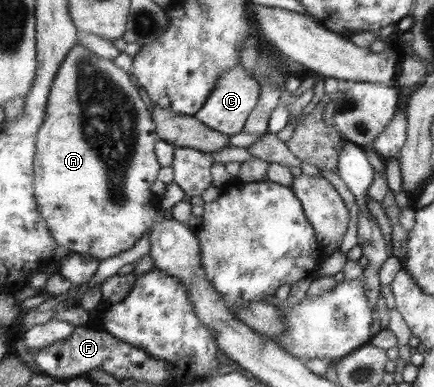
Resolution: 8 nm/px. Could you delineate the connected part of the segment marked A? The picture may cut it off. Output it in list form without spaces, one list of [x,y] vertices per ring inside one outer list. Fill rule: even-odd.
[[[75,43],[63,57],[55,82],[51,81],[47,114],[34,140],[34,201],[39,202],[39,218],[46,223],[56,246],[99,260],[130,249],[157,214],[157,196],[149,190],[161,169],[154,153],[155,141],[159,139],[157,127],[135,86],[129,82],[128,72]]]

